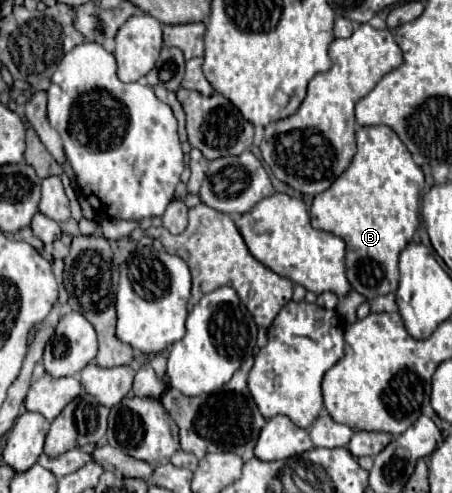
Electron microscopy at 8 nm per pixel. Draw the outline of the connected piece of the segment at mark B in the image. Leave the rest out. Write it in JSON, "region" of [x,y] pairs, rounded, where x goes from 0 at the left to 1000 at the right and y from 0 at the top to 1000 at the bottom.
{"region":[[[861,256],[790,260],[790,312],[772,341],[723,381],[701,394],[688,414],[688,458],[732,471],[768,495],[768,564],[785,592],[825,609],[878,588],[883,576],[883,511],[909,491],[927,458],[927,398],[940,377],[931,341],[914,329],[909,308]]]}

